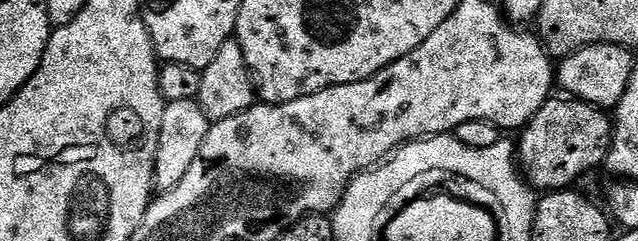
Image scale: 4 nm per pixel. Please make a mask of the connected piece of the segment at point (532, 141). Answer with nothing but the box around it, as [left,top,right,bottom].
[516,99,613,191]

